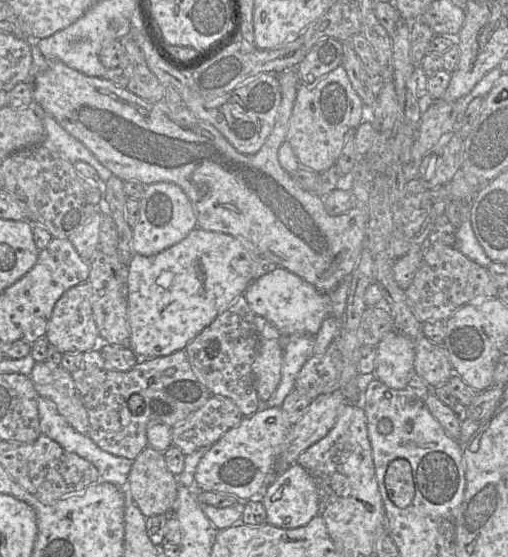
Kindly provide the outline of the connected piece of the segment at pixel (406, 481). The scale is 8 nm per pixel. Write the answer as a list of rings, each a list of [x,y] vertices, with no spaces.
[[[406,459],[392,461],[385,476],[385,487],[389,499],[398,508],[407,508],[414,499],[415,485],[412,467]]]

